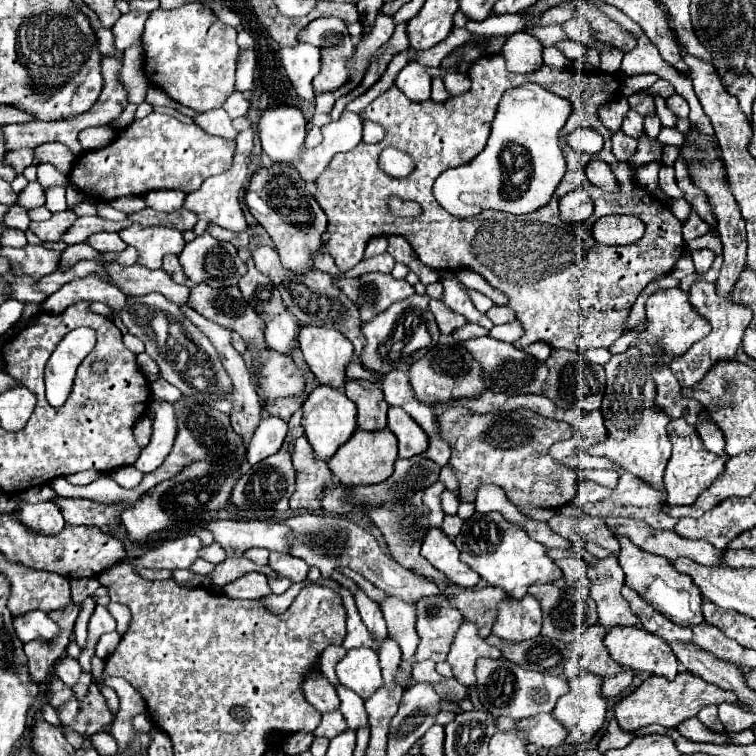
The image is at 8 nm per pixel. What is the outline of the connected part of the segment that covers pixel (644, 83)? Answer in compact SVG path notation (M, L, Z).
M655 74L629 76L629 78L623 82L623 86L621 86L621 92L623 92L623 96L629 96L629 94L633 94L635 90L643 90L643 88L649 88L649 86L653 86L657 80L659 80L659 76L655 76Z

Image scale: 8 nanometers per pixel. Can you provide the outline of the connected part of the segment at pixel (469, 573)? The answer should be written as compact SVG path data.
M431 528L423 548L421 548L421 556L425 560L429 560L437 570L445 572L447 578L457 584L457 586L477 586L481 582L481 578L477 576L477 572L473 572L469 566L465 566L459 560L459 552L455 548L455 544L447 538L447 534L441 528Z

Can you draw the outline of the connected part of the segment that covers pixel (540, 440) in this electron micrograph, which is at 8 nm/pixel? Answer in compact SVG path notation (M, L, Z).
M449 408L441 418L441 438L451 446L449 466L459 480L459 500L475 502L481 484L497 484L517 506L561 508L575 498L579 474L573 468L557 464L549 456L553 442L573 436L573 428L565 422L543 418L531 410L475 414L467 408Z

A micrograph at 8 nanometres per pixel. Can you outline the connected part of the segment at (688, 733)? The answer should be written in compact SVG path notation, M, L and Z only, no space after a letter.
M689 718L677 726L677 732L693 742L715 742L715 744L727 744L725 734L715 734L709 728L705 728L697 718Z

